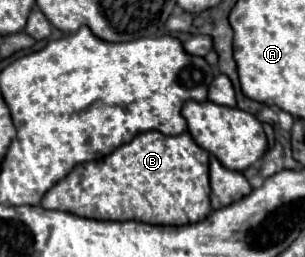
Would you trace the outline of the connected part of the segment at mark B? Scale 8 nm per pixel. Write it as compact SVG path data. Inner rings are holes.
M146 131L98 161L76 165L44 197L44 209L68 211L88 219L142 221L152 225L188 225L206 219L210 207L210 155L194 143L190 133L176 137Z

